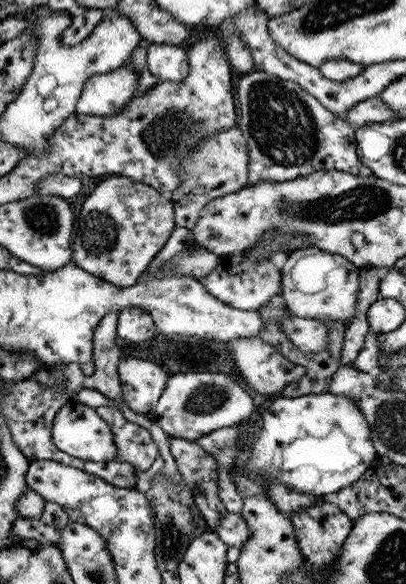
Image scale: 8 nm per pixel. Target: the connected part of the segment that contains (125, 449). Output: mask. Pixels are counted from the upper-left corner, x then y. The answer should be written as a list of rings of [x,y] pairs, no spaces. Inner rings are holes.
[[[107,405],[94,408],[95,413],[109,426],[113,445],[116,447],[116,461],[129,463],[135,477],[151,467],[153,459],[158,457],[157,446],[150,433],[129,423],[120,411]]]

